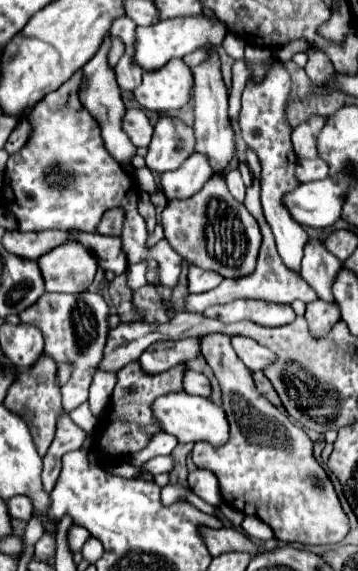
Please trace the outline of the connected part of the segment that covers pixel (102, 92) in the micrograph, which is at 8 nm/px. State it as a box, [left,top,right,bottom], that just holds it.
[78,37,136,163]

